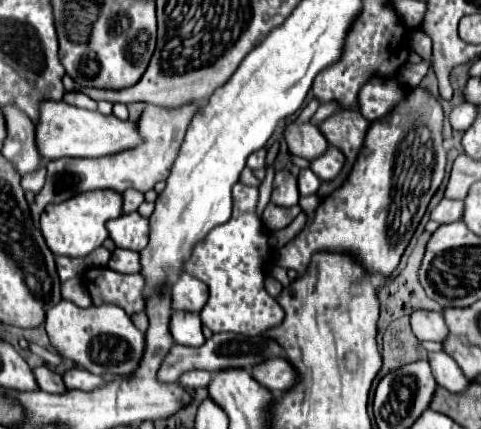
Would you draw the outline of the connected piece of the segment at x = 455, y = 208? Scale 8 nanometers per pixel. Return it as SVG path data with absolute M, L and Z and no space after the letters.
M443 199L443 201L431 211L431 219L437 221L439 225L459 221L461 215L463 215L463 201L451 201L451 199Z

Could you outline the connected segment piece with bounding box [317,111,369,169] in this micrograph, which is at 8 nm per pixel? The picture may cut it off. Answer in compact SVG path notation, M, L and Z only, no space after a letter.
M337 111L317 127L329 145L335 145L345 155L345 169L349 169L363 147L369 121L359 111Z

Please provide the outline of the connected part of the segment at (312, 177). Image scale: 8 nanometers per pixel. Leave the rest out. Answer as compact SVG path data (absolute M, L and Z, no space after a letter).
M301 169L301 171L299 171L297 185L299 185L299 193L301 193L303 197L307 197L307 195L317 193L321 181L319 181L319 177L317 177L311 169Z

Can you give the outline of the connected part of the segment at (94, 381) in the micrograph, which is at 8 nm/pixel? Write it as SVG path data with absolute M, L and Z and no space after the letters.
M71 367L69 371L65 371L63 381L65 381L67 389L81 389L81 391L93 391L105 383L103 377L93 375L81 367Z

